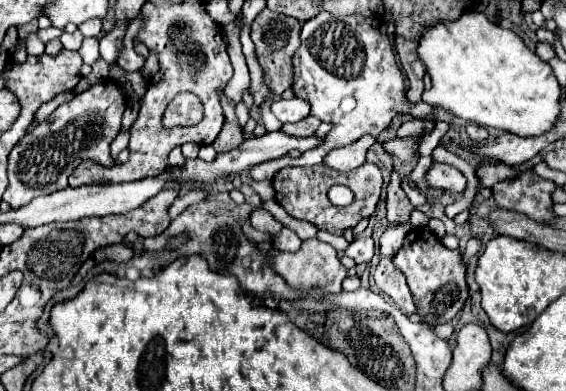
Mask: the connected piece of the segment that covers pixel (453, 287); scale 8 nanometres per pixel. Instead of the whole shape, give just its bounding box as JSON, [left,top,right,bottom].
[394,227,468,327]

